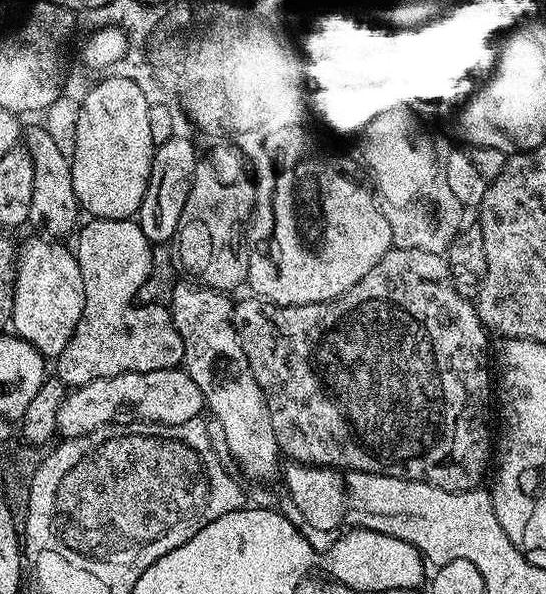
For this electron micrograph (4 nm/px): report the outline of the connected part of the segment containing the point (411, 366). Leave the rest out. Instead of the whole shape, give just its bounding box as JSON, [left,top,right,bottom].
[233,248,495,494]

